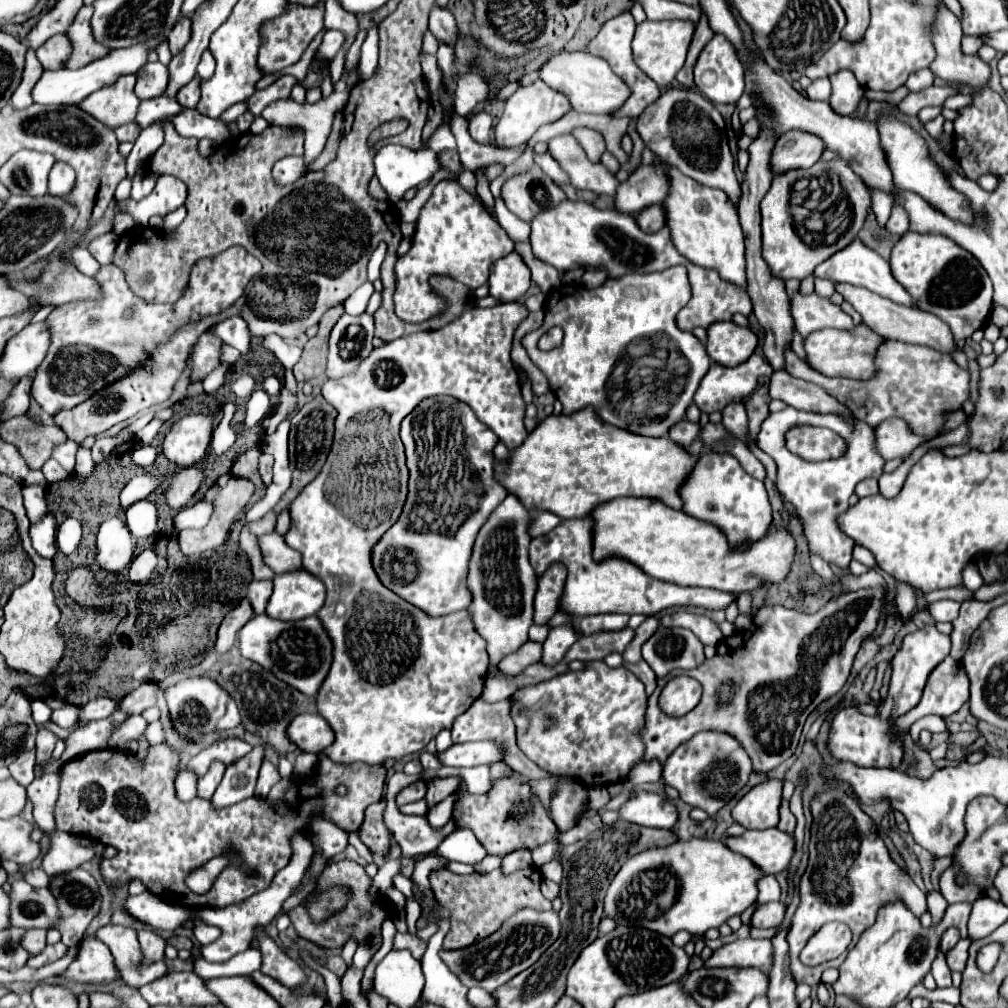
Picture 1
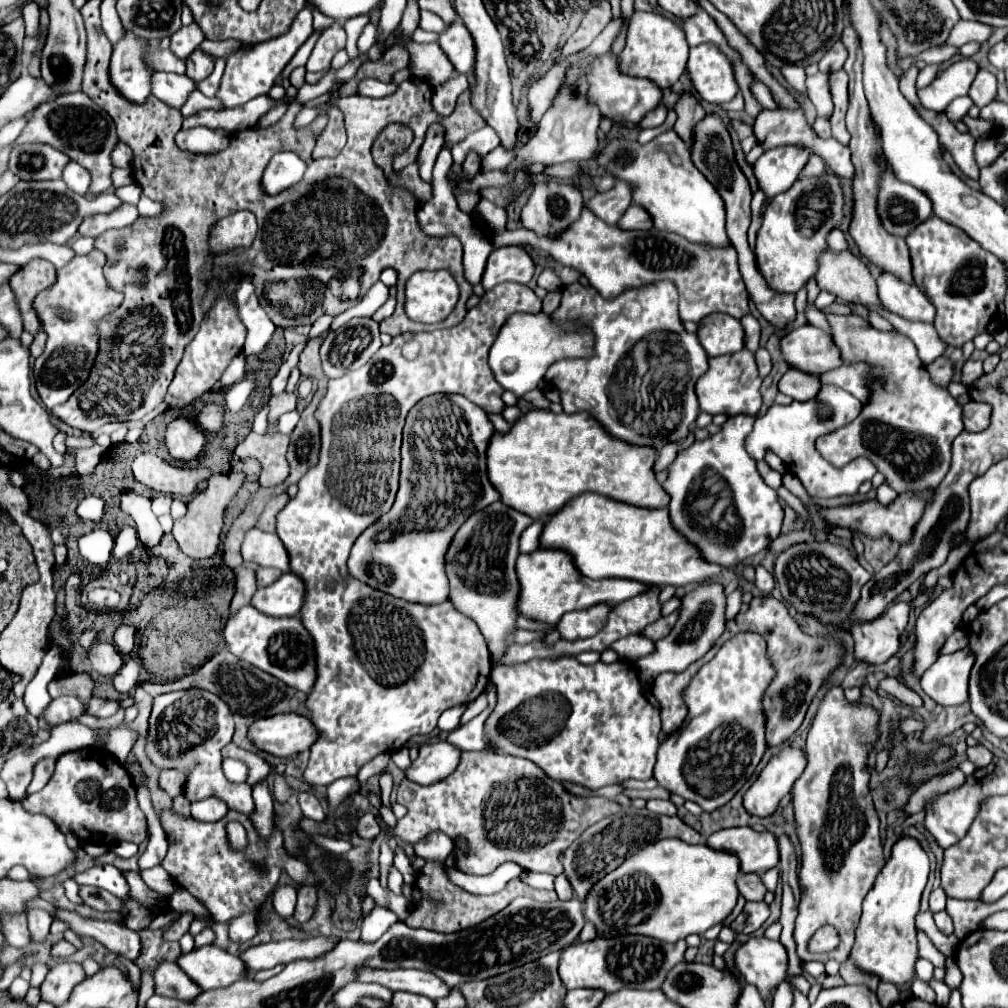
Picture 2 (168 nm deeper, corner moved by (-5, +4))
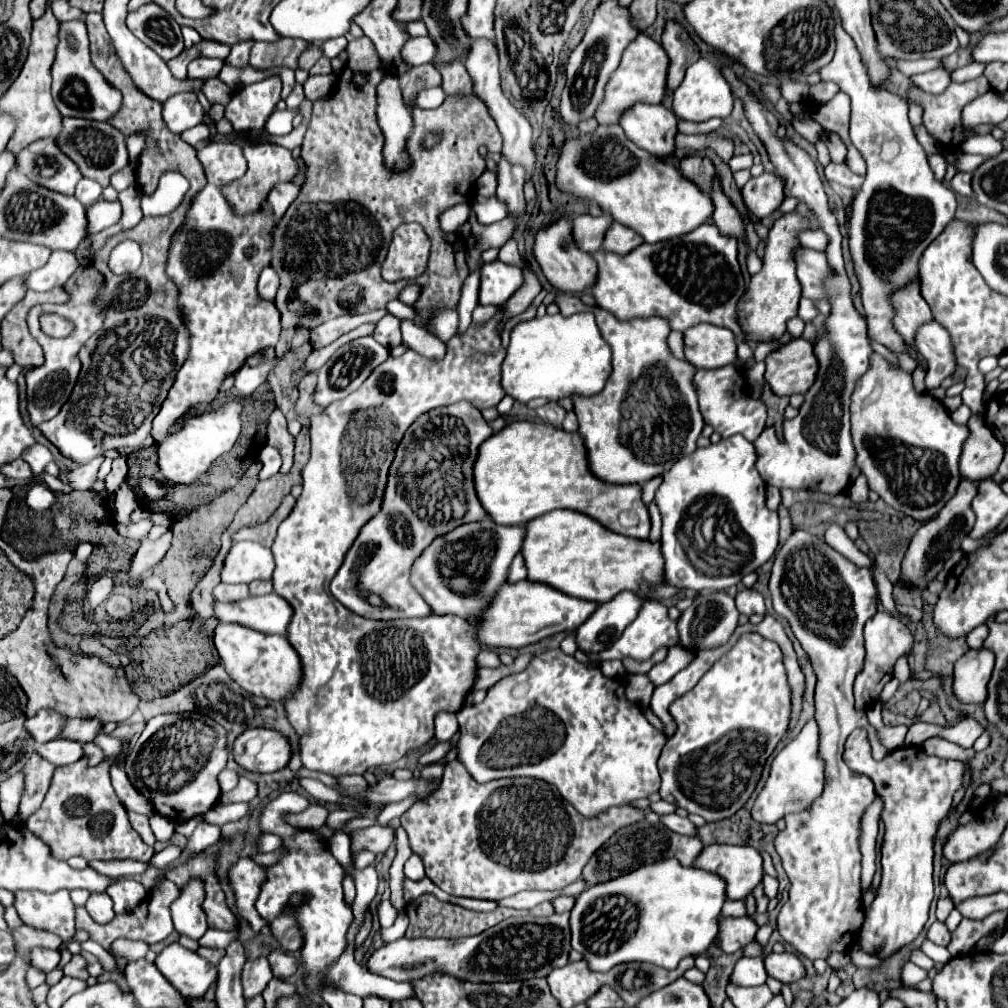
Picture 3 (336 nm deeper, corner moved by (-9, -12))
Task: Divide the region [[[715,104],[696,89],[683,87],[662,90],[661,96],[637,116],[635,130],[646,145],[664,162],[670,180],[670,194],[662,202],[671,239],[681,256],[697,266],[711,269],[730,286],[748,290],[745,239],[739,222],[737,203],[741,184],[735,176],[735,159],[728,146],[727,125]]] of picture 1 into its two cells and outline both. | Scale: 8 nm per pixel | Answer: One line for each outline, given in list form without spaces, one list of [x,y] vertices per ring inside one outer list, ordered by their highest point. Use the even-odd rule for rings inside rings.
[[[696,89],[662,90],[661,96],[637,116],[635,130],[646,145],[664,162],[699,184],[719,188],[738,203],[741,184],[735,176],[735,159],[728,146],[727,125],[715,104]]]
[[[666,168],[670,194],[662,202],[666,209],[666,224],[671,239],[681,256],[697,266],[711,269],[730,286],[748,290],[745,259],[745,239],[739,222],[737,203],[719,188],[699,184],[677,168]]]

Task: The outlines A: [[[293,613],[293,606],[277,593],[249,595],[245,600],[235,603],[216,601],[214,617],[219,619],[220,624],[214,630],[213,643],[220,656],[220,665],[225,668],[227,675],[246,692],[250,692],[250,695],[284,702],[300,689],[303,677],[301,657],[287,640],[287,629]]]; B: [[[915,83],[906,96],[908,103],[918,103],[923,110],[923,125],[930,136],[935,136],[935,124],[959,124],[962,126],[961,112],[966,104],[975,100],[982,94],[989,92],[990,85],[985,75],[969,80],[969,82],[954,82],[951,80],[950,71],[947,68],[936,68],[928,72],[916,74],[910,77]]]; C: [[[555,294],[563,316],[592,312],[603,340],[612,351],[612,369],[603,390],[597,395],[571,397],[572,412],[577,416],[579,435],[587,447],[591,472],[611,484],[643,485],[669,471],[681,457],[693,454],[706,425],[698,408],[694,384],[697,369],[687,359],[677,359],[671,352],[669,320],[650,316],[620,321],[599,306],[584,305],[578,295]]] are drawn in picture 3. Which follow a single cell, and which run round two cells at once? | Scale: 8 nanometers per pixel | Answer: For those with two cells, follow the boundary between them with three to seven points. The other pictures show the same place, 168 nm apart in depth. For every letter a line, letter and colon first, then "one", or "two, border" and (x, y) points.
A: two, border (220, 623), (240, 623), (267, 634), (286, 635)
B: two, border (952, 81), (940, 93), (931, 93), (915, 86)
C: one

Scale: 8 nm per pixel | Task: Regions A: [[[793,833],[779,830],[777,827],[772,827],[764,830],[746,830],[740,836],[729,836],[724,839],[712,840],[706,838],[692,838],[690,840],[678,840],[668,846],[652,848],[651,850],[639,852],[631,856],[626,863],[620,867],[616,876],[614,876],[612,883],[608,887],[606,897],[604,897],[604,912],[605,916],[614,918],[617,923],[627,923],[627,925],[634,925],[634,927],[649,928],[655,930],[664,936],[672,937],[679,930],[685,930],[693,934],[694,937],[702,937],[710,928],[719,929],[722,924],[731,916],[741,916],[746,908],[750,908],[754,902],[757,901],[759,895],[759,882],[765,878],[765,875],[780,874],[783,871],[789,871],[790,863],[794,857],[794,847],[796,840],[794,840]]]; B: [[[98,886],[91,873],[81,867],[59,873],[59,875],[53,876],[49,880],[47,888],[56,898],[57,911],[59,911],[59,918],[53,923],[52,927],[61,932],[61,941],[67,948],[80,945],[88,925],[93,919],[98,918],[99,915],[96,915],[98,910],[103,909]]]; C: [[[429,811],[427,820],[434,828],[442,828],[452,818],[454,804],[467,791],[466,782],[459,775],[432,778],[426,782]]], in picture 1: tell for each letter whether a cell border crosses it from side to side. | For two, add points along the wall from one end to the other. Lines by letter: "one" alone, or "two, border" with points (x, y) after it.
A: two, border (723, 839), (732, 850), (748, 857), (765, 874)
B: one
C: two, border (461, 779), (452, 794), (429, 807)

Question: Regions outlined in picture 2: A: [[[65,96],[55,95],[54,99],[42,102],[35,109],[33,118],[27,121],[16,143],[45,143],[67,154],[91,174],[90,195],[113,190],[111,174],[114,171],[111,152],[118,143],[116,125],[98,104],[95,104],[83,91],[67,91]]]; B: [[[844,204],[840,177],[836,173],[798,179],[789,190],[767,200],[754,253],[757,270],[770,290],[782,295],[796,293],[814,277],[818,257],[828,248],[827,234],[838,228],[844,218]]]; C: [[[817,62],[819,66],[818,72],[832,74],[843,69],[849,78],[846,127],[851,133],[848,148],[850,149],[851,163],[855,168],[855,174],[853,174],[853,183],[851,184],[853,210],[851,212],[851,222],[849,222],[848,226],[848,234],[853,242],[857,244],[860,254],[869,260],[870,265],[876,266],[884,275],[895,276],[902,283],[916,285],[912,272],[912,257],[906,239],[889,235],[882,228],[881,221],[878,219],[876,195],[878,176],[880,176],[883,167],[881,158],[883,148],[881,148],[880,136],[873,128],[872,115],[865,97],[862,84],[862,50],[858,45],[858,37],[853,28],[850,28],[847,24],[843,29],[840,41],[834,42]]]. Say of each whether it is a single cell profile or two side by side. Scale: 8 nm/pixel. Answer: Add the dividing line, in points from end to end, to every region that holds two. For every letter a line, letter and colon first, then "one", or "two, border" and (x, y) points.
A: one
B: one
C: two, border (840, 41), (847, 50), (847, 55), (842, 65), (843, 68)

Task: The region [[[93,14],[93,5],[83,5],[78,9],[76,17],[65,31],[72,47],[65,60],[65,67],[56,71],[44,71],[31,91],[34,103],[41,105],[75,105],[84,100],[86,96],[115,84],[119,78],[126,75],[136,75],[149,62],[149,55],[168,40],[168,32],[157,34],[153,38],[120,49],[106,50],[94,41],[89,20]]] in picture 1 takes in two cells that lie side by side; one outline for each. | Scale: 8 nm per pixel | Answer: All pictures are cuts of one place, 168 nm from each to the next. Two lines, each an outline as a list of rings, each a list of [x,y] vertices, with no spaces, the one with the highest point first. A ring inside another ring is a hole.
[[[83,5],[78,9],[76,17],[65,31],[72,47],[65,60],[67,69],[79,69],[90,62],[107,56],[108,50],[94,41],[89,20],[93,14],[93,5]]]
[[[168,32],[157,34],[153,38],[120,49],[108,50],[107,56],[94,60],[88,65],[79,69],[67,69],[44,71],[42,77],[37,80],[34,89],[31,91],[34,103],[41,105],[75,105],[84,100],[86,96],[115,84],[119,78],[126,75],[136,75],[149,62],[149,55],[154,54],[154,50],[168,40]]]

